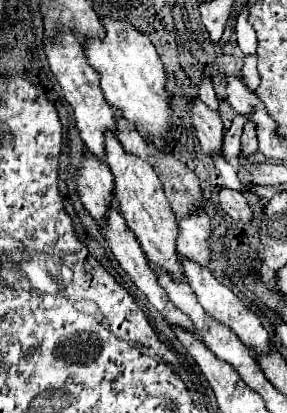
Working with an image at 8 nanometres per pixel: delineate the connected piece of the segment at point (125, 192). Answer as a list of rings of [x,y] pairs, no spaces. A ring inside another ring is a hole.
[[[112,131],[104,133],[104,145],[106,145],[106,163],[114,175],[114,197],[118,201],[120,213],[126,219],[128,229],[136,235],[142,251],[146,253],[152,265],[160,265],[168,269],[172,277],[184,277],[180,273],[180,261],[176,253],[176,233],[178,233],[176,215],[166,201],[162,183],[156,177],[154,169],[144,159],[126,153]]]

